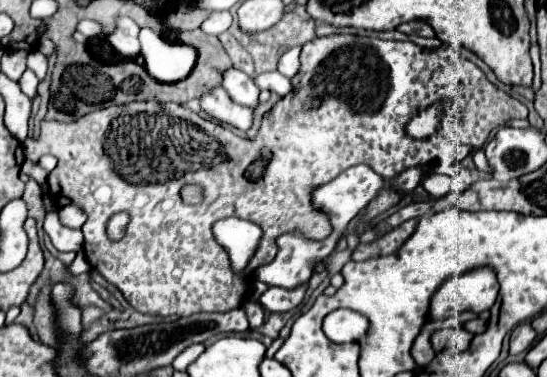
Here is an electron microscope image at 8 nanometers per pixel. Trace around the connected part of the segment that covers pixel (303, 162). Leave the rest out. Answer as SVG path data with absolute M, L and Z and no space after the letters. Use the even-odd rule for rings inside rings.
M331 35L331 37L317 37L317 39L313 39L313 41L309 41L309 43L305 43L305 45L303 45L303 49L301 49L301 71L299 71L299 73L297 73L297 75L295 75L295 77L293 77L293 85L295 85L295 93L293 93L293 95L287 95L287 97L283 97L283 99L281 99L281 101L279 101L279 103L277 103L277 105L275 105L275 107L273 107L273 109L271 109L271 111L269 111L269 115L265 115L265 119L263 119L263 125L261 125L261 129L259 129L259 133L257 133L257 137L255 137L255 139L243 139L243 137L239 137L239 135L235 135L235 133L233 133L233 131L229 131L229 129L227 129L227 127L223 127L223 125L219 125L219 123L215 123L215 121L211 121L211 119L203 119L203 117L199 117L199 115L197 115L197 113L195 113L195 111L191 111L191 109L189 109L189 107L183 107L183 105L177 105L177 103L157 103L157 101L137 101L137 103L127 103L127 105L117 105L117 107L105 107L105 109L99 109L99 111L93 111L93 113L89 113L89 115L85 115L85 117L81 117L81 119L77 119L77 121L73 121L73 123L59 123L59 121L43 121L43 125L41 125L41 137L39 137L39 139L25 139L25 141L23 141L23 143L22 143L22 147L23 147L23 153L24 153L24 155L25 155L25 158L26 158L26 159L28 159L28 160L31 160L31 161L34 161L34 162L36 162L36 161L38 161L38 159L39 159L39 158L40 158L40 157L41 157L41 156L42 156L42 155L53 155L53 157L57 157L57 167L55 167L55 171L53 171L53 173L51 173L51 175L49 175L49 179L47 179L47 183L49 183L49 189L51 189L51 199L53 199L53 201L61 201L61 197L63 197L63 199L65 199L65 201L71 201L71 203L75 203L75 205L77 205L77 207L81 207L81 209L83 209L83 211L85 211L85 213L87 213L87 223L85 223L85 225L83 225L83 229L81 229L81 231L83 231L83 235L85 235L85 245L83 245L83 251L85 251L85 257L87 257L87 261L89 261L89 265L91 265L91 267L93 267L93 269L97 269L97 271L99 271L99 273L101 273L101 275L103 275L103 277L105 277L105 279L107 279L107 281L109 281L109 283L113 283L113 285L115 285L115 287L117 287L117 289L119 289L119 291L121 291L121 293L123 293L123 295L125 295L125 299L127 299L127 301L129 301L129 303L131 303L131 305L133 305L133 307L135 307L135 309L137 309L137 311L139 311L139 313L147 313L147 315L179 315L179 317L187 317L187 315L193 315L193 313L201 313L201 311L231 311L231 309L235 309L235 307L239 307L239 303L241 303L241 299L243 299L243 297L245 297L245 293L247 293L247 289L249 289L249 281L247 281L247 277L237 277L237 275L233 275L233 271L231 271L231 267L229 267L229 257L227 257L227 253L225 253L225 251L223 251L223 249L221 249L221 247L219 247L219 245L217 245L217 241L215 241L215 239L213 239L213 235L211 235L211 225L213 225L213 221L217 221L217 219L223 219L223 217L229 217L229 215L233 215L233 217L241 217L241 219L249 219L249 221L253 221L253 223L257 223L257 225L259 225L259 227L261 227L261 229L263 229L263 239L261 239L261 243L259 243L259 251L257 251L257 253L255 253L255 255L253 255L253 265L251 265L251 271L253 271L253 273L255 273L255 269L257 269L257 267L261 267L261 265L267 265L267 263L271 263L271 261L273 261L273 257L275 257L275 253L277 253L277 245L275 245L275 239L277 239L277 237L279 237L279 235L283 235L283 233L287 233L287 231L293 231L293 229L299 229L299 231L301 231L301 233L305 233L305 235L307 235L307 237L309 237L309 239L325 239L325 238L327 238L327 237L329 237L329 235L330 235L330 233L331 233L331 232L332 232L332 227L331 227L331 223L330 223L330 220L329 220L329 218L328 218L328 217L325 217L325 215L323 215L323 213L319 213L319 211L315 211L315 209L313 209L313 207L311 207L311 201L309 201L309 191L311 191L311 187L317 187L317 185L321 185L321 183L327 183L327 181L331 181L331 179L335 179L335 177L337 177L337 175L339 175L339 173L341 173L341 171L345 171L345 169L349 169L349 167L353 167L353 165L359 165L359 163L363 163L363 165L369 165L369 167L371 167L371 169L373 169L373 171L375 171L375 173L379 173L379 175L381 175L381 177L395 177L395 175L399 175L399 173L401 173L401 171L405 171L405 169L409 169L409 167L421 167L421 165L433 165L433 161L437 161L437 159L439 159L439 157L441 157L441 155L443 155L443 153L445 153L445 151L447 151L447 149L449 149L449 129L451 129L451 127L449 127L449 123L445 123L445 121L441 121L441 129L439 129L439 131L437 131L437 133L435 133L435 135L431 135L431 137L429 137L429 139L415 139L415 137L411 137L411 135L407 135L407 133L405 133L405 125L407 125L407 123L409 123L409 119L411 119L411 117L413 117L413 115L417 115L417 113L419 113L419 111L425 111L425 107L431 107L431 105L433 105L433 103L439 103L439 101L451 101L451 106L450 106L450 107L449 107L449 108L447 108L447 109L446 109L446 111L445 111L445 115L453 115L453 116L454 116L454 117L455 117L455 119L456 119L456 113L457 113L457 112L458 112L458 110L457 110L457 109L463 109L463 112L464 112L464 113L463 113L463 115L464 115L464 116L463 116L463 117L464 117L464 118L465 118L465 112L466 112L466 121L463 121L463 122L464 122L464 125L465 125L465 132L466 132L466 138L463 138L463 140L462 140L462 143L463 143L463 144L468 144L468 145L471 145L471 146L472 146L472 147L482 147L482 146L483 146L483 145L485 145L485 143L487 143L487 139L489 139L489 133L491 133L491 131L493 131L493 129L499 129L499 127L505 127L505 123L507 123L507 121L511 121L511 119L527 119L527 107L525 107L525 105L523 105L523 103L519 103L519 101L517 101L517 99L513 99L513 97L511 97L511 95L507 95L507 93L505 93L505 91L504 91L504 90L501 90L501 89L497 89L497 87L495 87L495 85L493 85L493 83L491 83L491 81L489 81L489 79L487 79L487 77L485 77L485 73L483 73L483 71L481 71L481 69L479 69L479 67L477 67L477 65L475 65L475 63L471 63L471 61L469 61L469 59L465 59L465 57L461 57L461 53L459 53L459 51L457 51L457 47L449 47L449 45L441 45L441 47L437 47L437 49L433 49L433 51L425 51L425 49L423 49L423 47L417 47L417 45L413 45L413 43L411 43L411 41L383 41L383 39L377 39L377 37L359 37L359 35ZM415 59L425 59L425 61L427 61L427 69L425 69L425 68L426 68L426 67L411 67L411 63L413 63L413 61L415 61ZM185 183L199 183L199 185L203 185L203 189L205 189L205 199L203 199L203 203L201 203L201 205L185 205L185 203L183 203L183 201L181 201L181 197L179 197L179 189L181 189L181 187L183 187L183 185L185 185ZM121 211L125 211L125 213L127 213L127 215L129 215L129 223L127 223L127 229L125 229L125 235L123 235L123 237L121 237L121 239L119 239L119 241L113 241L113 239L109 239L109 235L107 235L107 223L109 223L109 219L111 219L111 217L113 217L113 215L115 215L115 213L121 213Z

